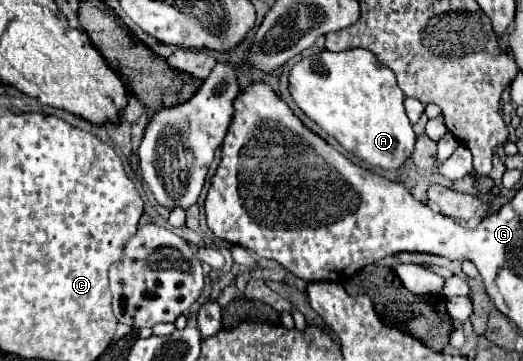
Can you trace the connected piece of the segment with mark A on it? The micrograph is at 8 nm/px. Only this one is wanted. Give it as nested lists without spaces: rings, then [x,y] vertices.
[[[362,48],[344,52],[322,50],[318,54],[304,56],[290,70],[290,94],[298,104],[298,108],[308,118],[312,118],[324,132],[328,132],[340,146],[344,146],[344,150],[352,152],[354,156],[372,166],[384,170],[396,170],[414,152],[416,134],[404,112],[404,94],[396,84],[396,76],[388,66],[380,64],[378,58],[368,50]]]

